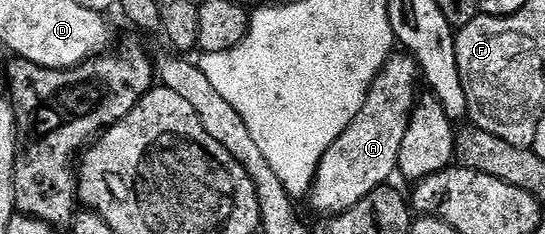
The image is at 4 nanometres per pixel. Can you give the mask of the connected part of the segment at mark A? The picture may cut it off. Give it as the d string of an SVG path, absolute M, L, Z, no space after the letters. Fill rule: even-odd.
M406 52L392 53L381 72L373 80L361 112L353 116L349 128L333 140L333 144L319 161L315 180L309 190L311 206L319 216L340 214L353 204L365 200L379 186L388 185L391 173L396 173L399 165L399 149L407 122L417 101L415 81L418 83L421 71L415 65L414 58Z

